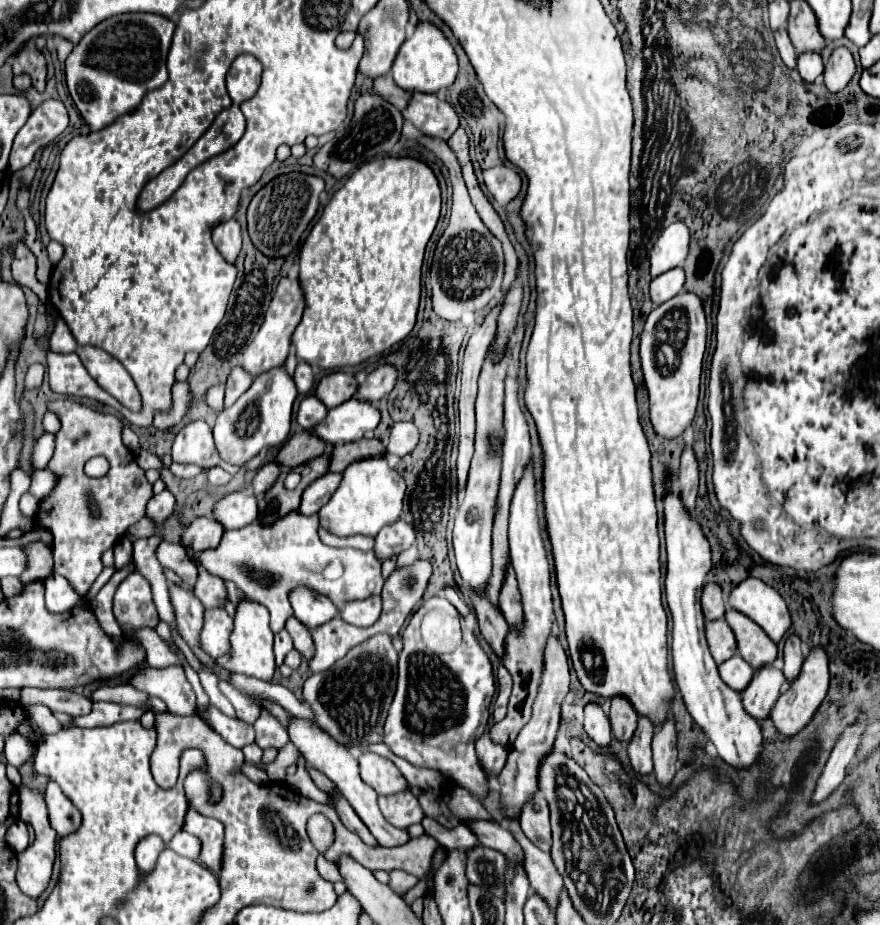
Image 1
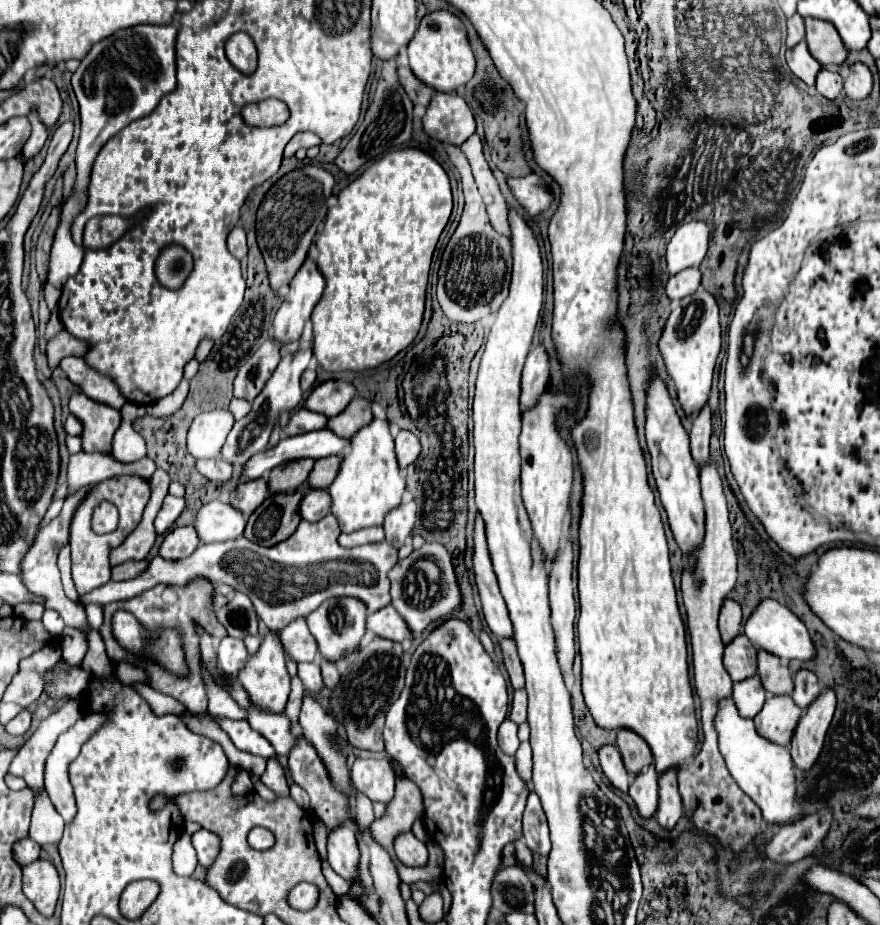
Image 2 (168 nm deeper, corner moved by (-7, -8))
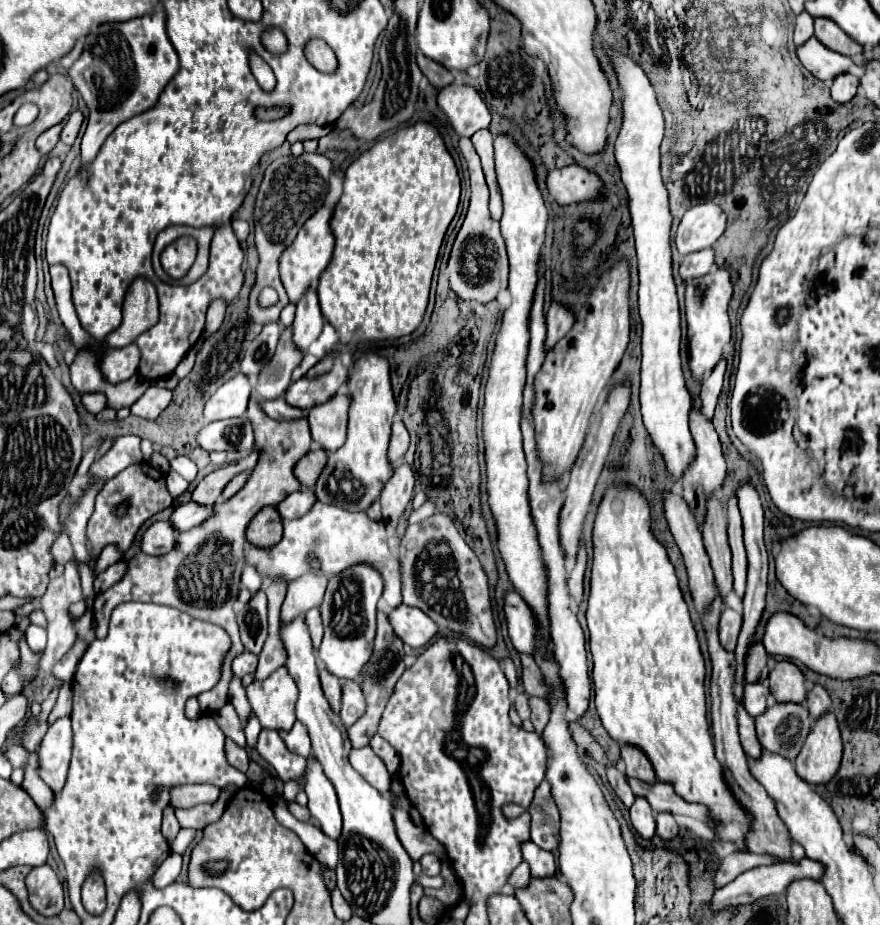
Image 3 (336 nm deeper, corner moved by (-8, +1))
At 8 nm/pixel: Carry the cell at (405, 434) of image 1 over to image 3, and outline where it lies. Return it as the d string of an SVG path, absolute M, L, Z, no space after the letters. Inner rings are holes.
M400 419L394 421L392 425L392 439L390 439L390 449L388 449L388 459L394 463L398 459L404 457L404 453L410 447L410 435L408 429L404 427L404 423Z

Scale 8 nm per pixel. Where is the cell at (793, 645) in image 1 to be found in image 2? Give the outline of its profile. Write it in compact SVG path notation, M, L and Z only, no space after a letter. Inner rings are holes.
M801 670L795 674L795 690L793 690L791 698L795 700L795 704L801 710L807 710L821 692L823 692L823 686L819 684L819 680L815 678L813 672Z

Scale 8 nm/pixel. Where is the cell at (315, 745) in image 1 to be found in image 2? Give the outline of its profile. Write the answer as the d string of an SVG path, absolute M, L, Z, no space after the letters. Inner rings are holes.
M403 832L395 838L397 858L407 866L425 866L427 864L427 848L419 842L411 832Z

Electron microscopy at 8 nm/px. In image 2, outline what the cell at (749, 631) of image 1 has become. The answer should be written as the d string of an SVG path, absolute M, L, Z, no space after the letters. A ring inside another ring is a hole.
M759 652L759 670L757 670L763 688L775 696L785 696L793 692L793 676L787 666L781 664L781 660L775 660L773 656L767 656L765 652Z

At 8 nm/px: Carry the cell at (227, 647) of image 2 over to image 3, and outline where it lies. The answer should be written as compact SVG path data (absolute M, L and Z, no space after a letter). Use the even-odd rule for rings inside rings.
M244 649L244 651L242 651L240 655L236 655L236 659L232 661L232 671L234 671L234 675L244 677L246 673L252 673L252 671L256 669L256 665L258 665L258 657Z

